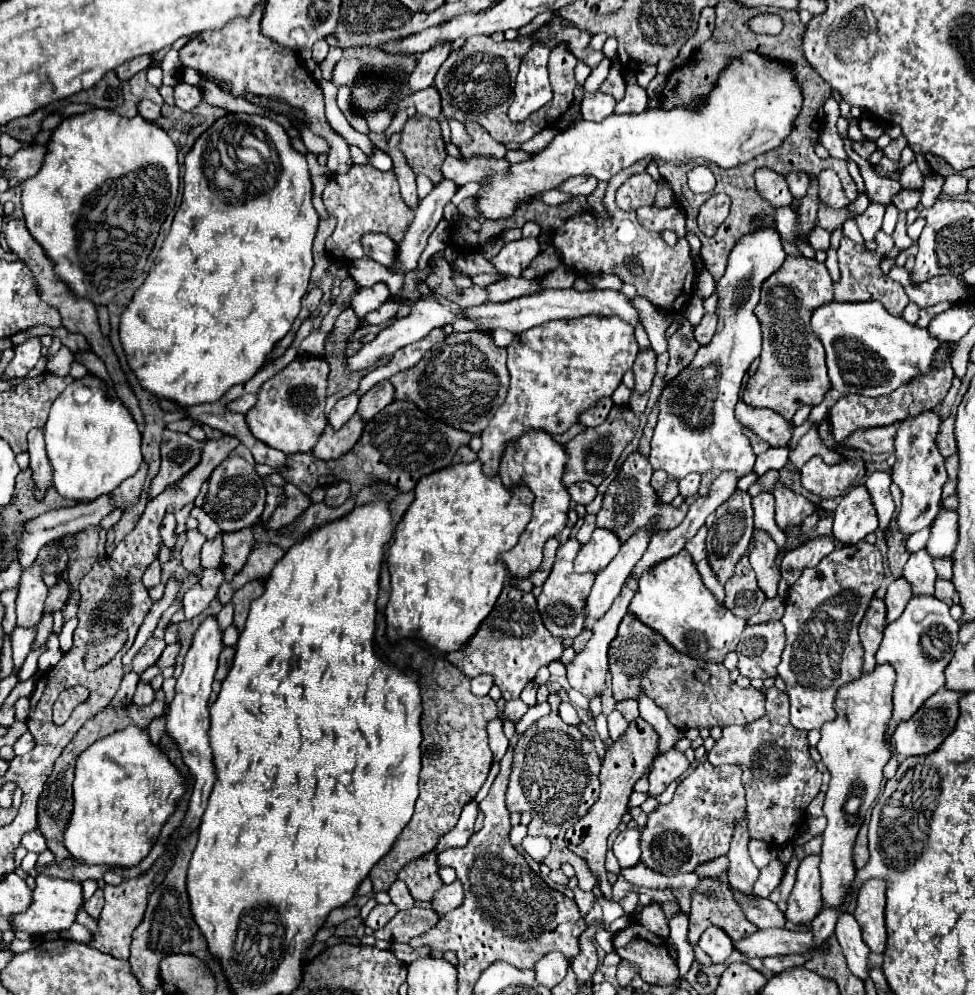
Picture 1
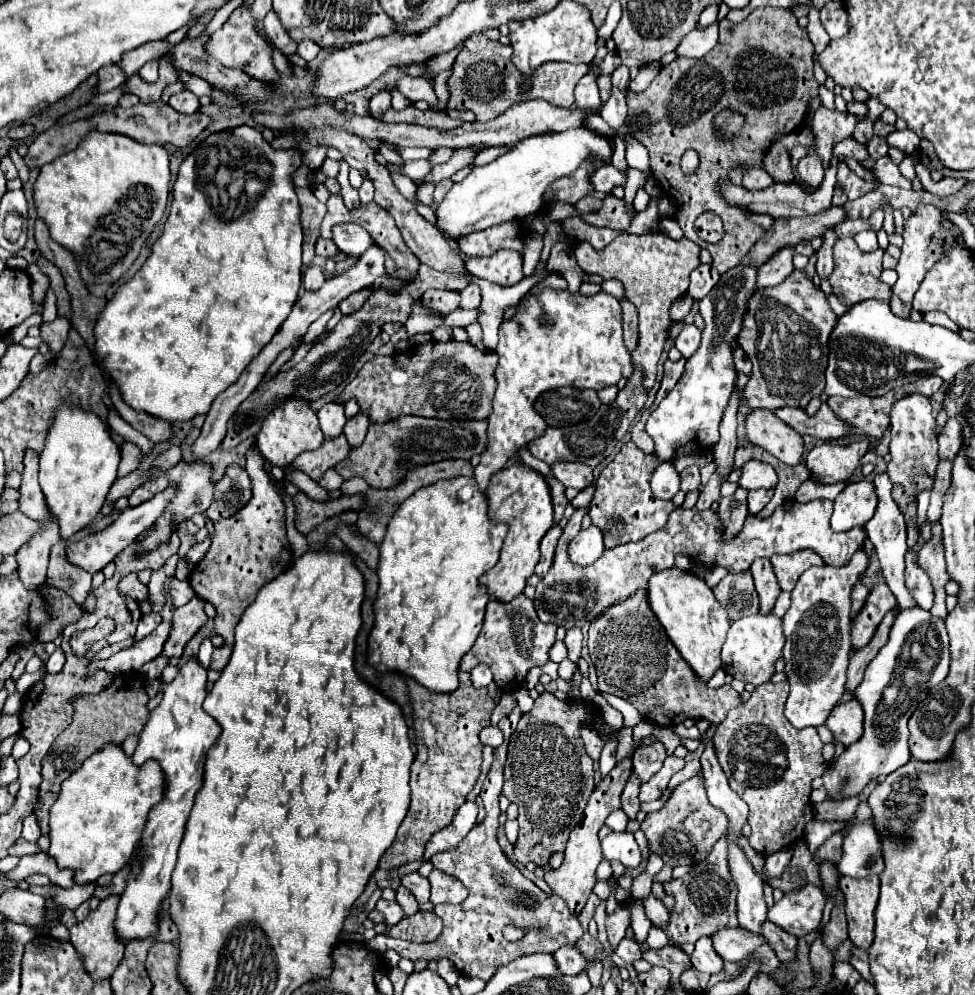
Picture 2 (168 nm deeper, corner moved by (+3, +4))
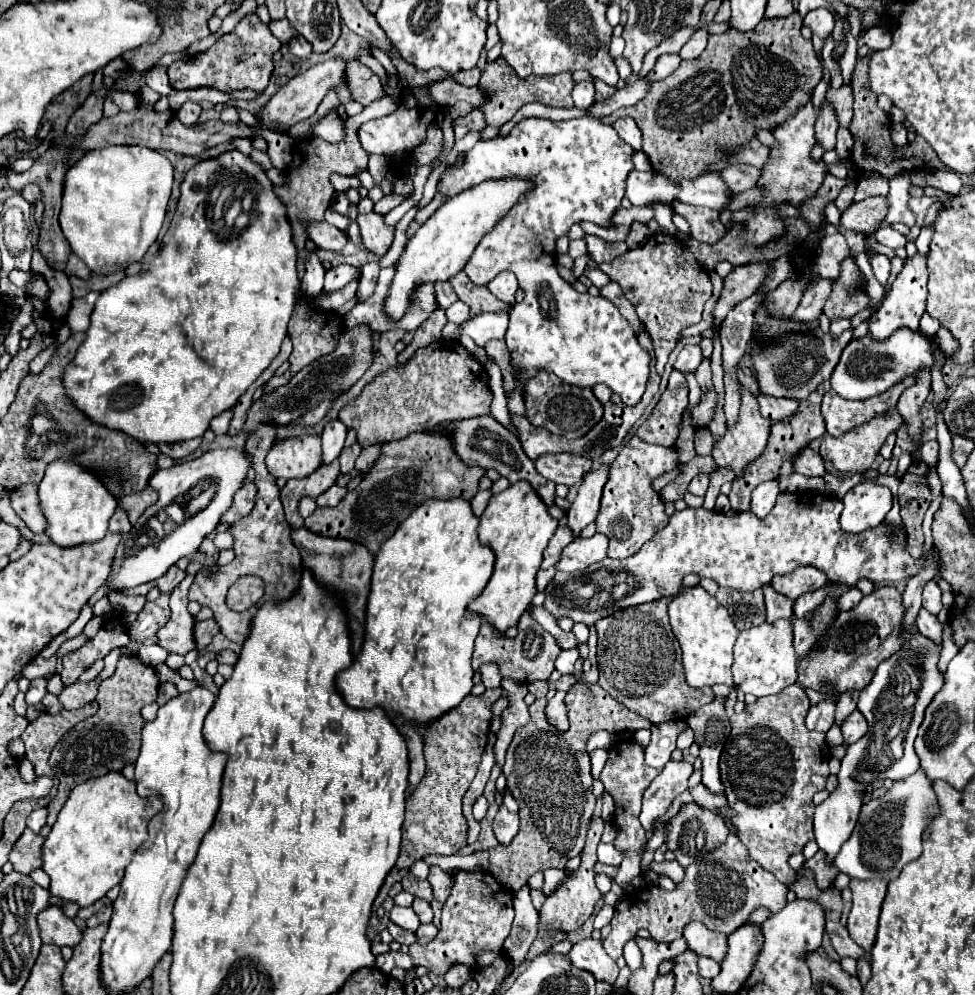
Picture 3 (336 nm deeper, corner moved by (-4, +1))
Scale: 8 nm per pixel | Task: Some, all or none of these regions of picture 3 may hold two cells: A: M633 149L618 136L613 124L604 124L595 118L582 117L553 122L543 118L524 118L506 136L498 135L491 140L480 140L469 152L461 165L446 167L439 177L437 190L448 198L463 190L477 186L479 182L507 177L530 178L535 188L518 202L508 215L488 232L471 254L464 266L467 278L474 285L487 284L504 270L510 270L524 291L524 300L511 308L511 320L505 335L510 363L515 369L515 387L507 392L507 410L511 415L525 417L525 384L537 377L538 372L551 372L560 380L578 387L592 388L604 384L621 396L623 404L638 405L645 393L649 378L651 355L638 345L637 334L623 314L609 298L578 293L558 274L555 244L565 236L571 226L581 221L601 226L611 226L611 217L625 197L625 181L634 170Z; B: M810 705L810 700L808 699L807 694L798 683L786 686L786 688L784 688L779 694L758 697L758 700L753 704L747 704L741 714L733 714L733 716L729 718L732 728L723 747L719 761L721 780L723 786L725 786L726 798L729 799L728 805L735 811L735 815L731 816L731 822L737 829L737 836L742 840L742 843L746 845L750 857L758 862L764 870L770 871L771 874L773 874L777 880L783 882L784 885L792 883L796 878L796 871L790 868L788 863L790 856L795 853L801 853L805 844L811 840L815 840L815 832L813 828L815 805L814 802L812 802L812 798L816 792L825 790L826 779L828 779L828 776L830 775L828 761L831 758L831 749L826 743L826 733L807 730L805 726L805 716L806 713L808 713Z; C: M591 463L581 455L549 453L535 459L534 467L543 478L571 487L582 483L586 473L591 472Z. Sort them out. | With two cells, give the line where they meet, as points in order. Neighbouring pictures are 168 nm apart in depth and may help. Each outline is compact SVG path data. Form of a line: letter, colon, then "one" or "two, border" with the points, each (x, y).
A: one
B: one
C: one

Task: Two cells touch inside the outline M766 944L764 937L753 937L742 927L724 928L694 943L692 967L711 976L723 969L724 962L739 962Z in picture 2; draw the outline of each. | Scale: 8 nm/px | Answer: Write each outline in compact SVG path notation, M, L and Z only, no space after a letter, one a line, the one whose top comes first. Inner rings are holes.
M742 927L724 928L712 932L712 950L723 962L739 962L751 956L756 948L766 944L764 937L753 937Z
M704 936L694 943L694 951L690 955L692 967L701 973L707 973L711 976L719 973L723 969L724 962L719 955L712 950L712 941L710 936Z

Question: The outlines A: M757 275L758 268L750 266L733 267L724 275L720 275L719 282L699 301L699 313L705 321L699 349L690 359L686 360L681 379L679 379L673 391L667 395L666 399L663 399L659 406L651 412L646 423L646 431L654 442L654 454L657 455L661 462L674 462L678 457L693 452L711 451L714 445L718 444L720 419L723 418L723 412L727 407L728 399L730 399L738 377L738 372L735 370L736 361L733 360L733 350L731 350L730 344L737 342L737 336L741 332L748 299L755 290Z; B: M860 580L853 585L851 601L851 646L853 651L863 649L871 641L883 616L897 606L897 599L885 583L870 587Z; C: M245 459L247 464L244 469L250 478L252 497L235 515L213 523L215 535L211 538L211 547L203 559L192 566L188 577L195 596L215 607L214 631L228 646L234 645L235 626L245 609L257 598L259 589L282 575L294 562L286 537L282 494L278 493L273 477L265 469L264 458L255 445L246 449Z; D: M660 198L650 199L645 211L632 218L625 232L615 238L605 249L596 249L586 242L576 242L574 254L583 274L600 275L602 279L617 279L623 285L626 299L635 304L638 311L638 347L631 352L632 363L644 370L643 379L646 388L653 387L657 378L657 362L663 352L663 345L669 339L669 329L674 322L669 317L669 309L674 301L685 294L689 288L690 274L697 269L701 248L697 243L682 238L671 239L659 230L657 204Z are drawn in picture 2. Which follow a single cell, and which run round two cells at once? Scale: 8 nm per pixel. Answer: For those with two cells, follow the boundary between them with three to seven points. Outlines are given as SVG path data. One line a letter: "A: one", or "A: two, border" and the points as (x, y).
A: one
B: two, border (870, 587), (862, 606), (852, 618)
C: one
D: two, border (658, 230), (643, 233), (623, 232)

